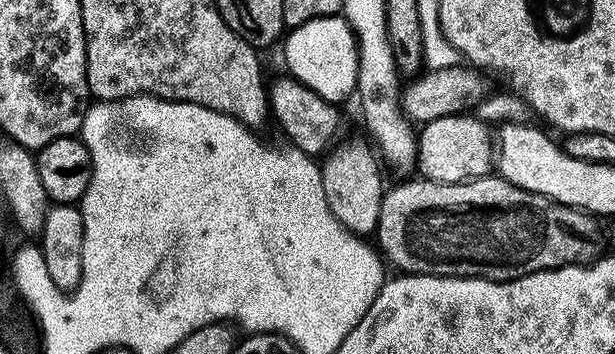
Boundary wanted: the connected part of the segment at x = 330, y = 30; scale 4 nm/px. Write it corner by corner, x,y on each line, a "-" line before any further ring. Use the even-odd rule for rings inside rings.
343,16
319,18
291,27
283,39
283,46
284,62
288,65
287,73
297,78
306,88
318,92
318,96
322,96
327,102
343,103
343,98
355,91
358,47
356,38

